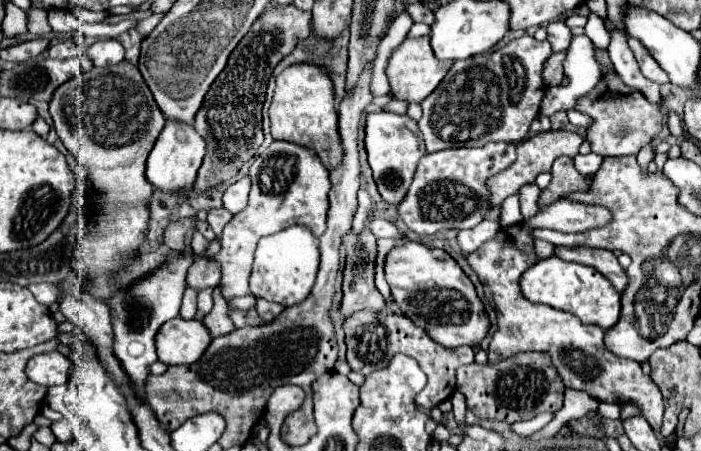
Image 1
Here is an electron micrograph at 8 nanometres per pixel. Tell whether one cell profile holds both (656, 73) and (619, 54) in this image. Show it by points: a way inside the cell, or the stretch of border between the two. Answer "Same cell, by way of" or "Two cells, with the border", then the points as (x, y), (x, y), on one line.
Two cells, with the border (627, 37), (629, 49), (633, 52), (640, 72), (646, 78), (660, 85)

